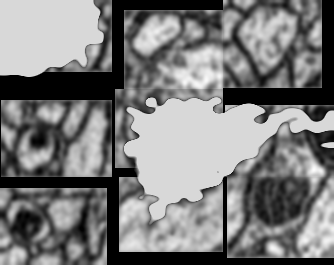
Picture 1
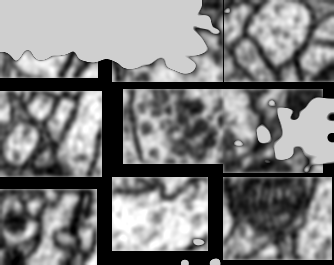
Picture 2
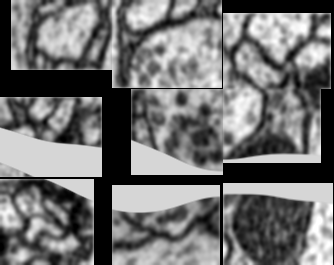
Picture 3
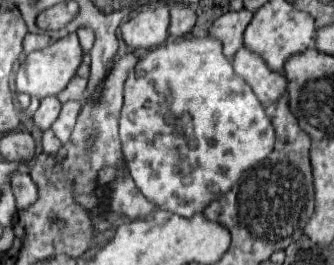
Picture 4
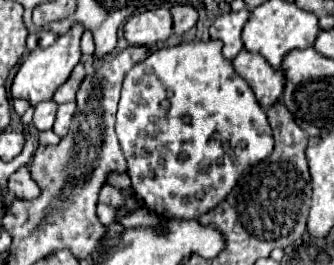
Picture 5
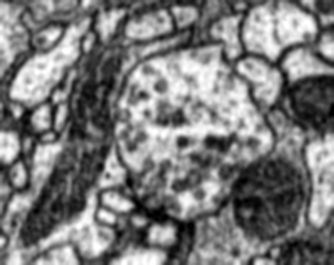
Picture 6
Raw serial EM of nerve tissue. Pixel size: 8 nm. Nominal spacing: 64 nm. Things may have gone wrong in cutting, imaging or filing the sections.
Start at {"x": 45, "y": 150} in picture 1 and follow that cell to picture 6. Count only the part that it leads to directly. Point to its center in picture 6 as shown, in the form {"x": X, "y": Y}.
{"x": 4, "y": 148}

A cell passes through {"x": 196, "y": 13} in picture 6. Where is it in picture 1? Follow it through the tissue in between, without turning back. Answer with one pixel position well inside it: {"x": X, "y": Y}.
{"x": 193, "y": 33}

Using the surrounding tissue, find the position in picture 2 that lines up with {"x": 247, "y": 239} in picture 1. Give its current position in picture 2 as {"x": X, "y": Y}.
{"x": 240, "y": 240}

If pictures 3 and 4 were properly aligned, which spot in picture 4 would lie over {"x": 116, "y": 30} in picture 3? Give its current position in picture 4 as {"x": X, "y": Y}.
{"x": 113, "y": 49}

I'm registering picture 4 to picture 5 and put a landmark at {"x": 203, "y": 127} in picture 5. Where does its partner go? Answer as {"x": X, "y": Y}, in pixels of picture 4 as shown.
{"x": 203, "y": 127}

